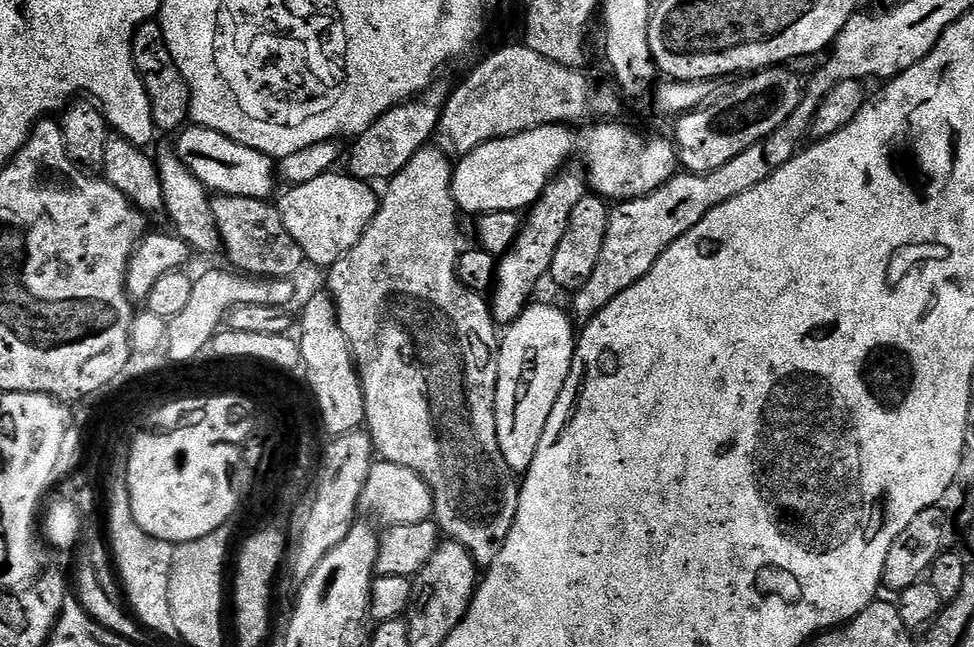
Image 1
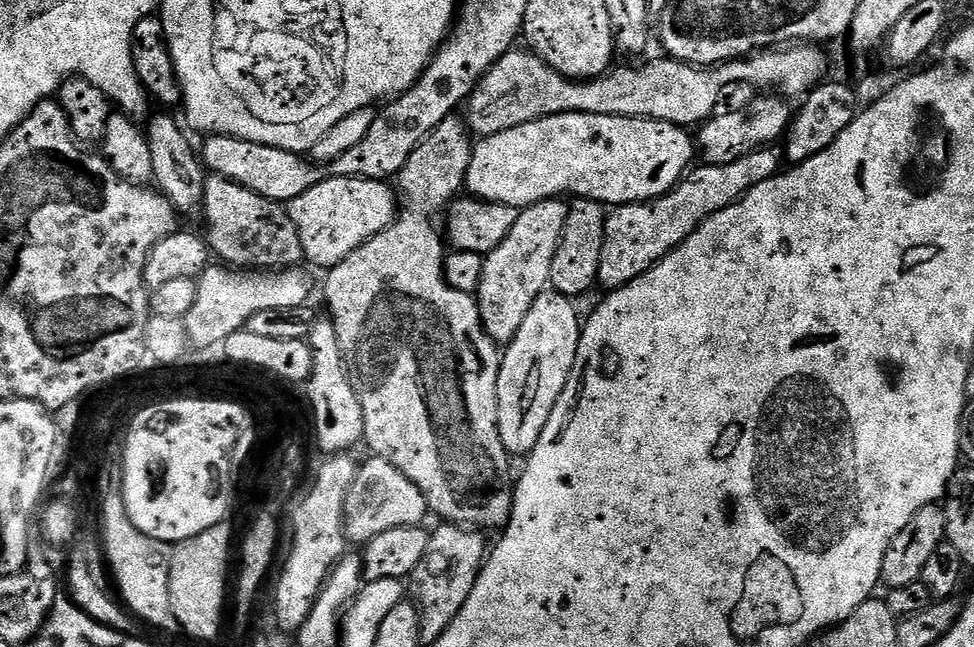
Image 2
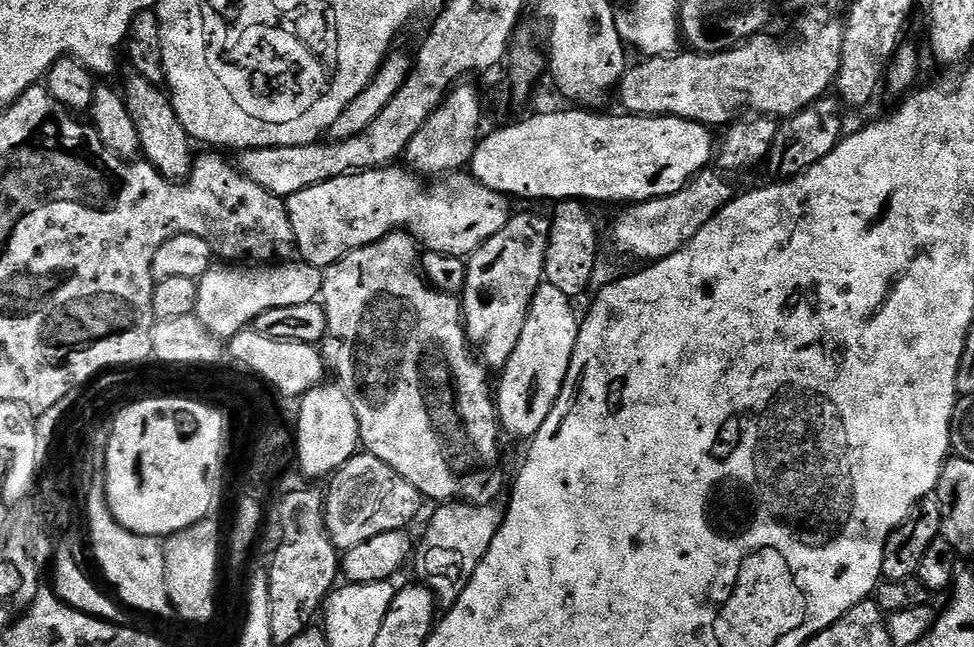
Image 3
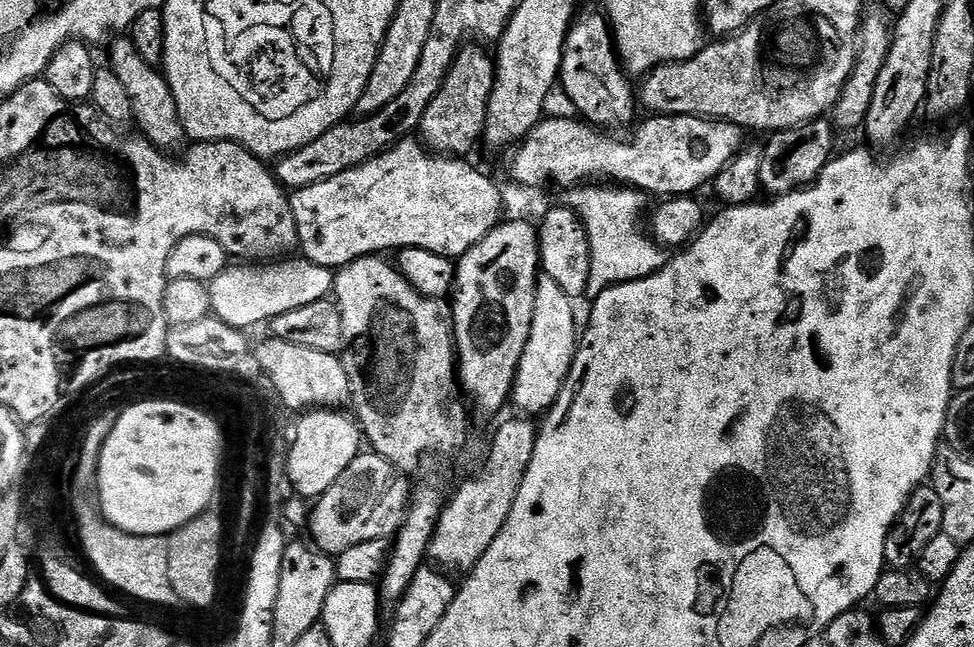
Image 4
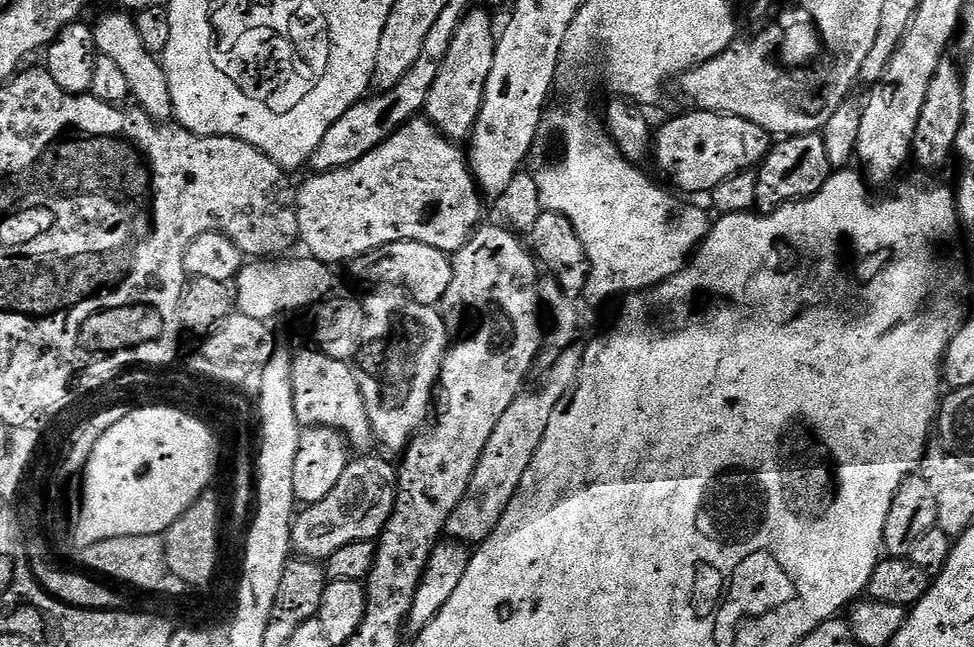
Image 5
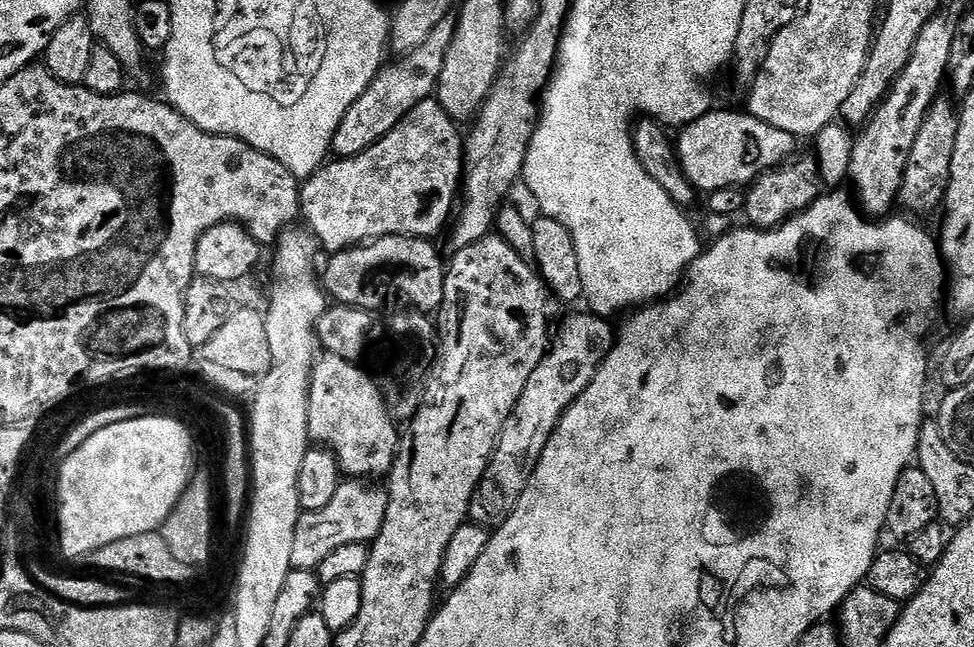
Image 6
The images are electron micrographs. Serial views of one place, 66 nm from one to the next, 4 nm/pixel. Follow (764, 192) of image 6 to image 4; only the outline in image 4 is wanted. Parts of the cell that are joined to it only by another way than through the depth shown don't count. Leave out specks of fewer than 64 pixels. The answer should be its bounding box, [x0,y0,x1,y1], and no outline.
[760,118,837,197]

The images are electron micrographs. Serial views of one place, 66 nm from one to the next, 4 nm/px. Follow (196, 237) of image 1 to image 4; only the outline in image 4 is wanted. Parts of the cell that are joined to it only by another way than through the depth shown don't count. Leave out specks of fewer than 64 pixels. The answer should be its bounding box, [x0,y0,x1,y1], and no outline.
[107,38,186,150]

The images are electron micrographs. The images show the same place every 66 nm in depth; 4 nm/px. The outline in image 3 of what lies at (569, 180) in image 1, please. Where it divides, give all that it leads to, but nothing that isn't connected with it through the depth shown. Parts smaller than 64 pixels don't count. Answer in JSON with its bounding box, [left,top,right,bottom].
[462,213,552,369]

